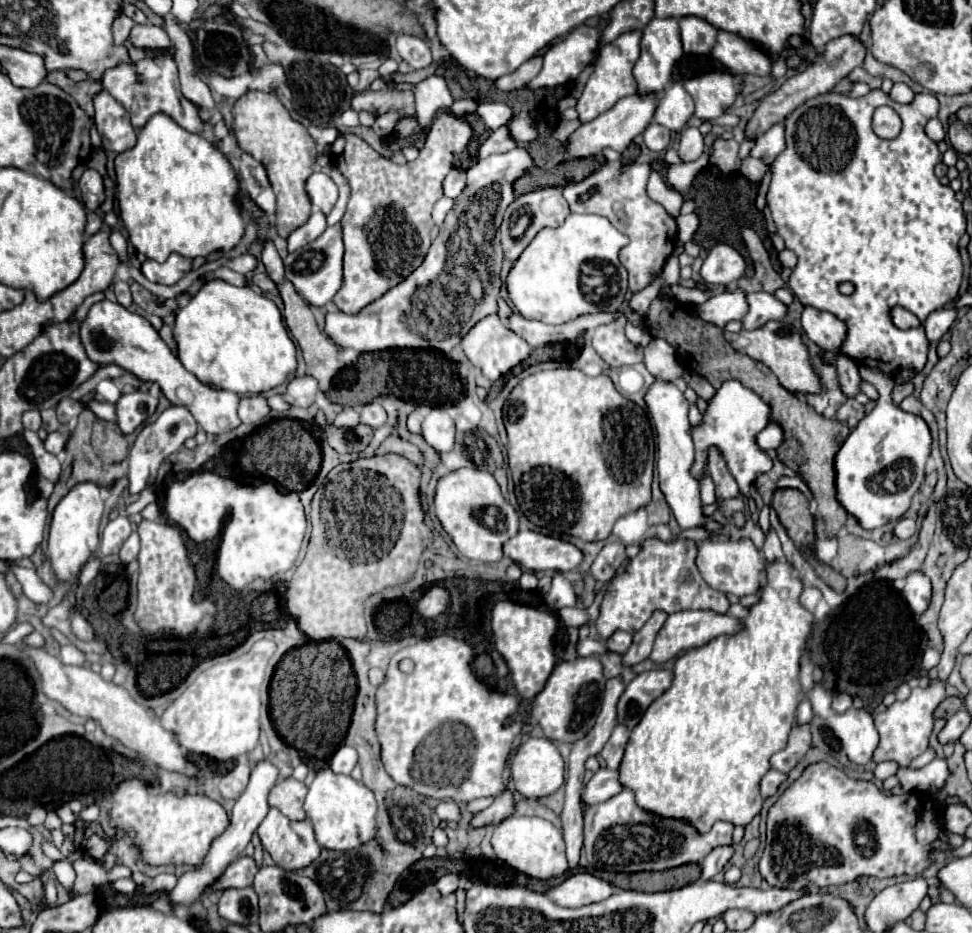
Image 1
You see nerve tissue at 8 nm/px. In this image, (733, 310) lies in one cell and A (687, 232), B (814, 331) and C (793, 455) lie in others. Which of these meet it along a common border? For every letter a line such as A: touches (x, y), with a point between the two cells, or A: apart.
A: apart
B: apart
C: touches (708, 322)

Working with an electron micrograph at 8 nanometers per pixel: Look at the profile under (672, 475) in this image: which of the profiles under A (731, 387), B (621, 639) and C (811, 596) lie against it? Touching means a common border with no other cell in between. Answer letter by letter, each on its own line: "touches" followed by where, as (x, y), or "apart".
A: touches (694, 455)
B: apart
C: apart

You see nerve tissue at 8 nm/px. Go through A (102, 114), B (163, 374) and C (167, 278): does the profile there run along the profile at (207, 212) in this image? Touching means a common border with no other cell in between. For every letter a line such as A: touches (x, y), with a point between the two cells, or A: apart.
A: touches (130, 147)
B: apart
C: touches (169, 255)

